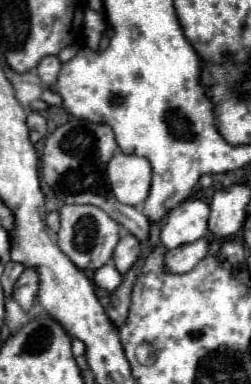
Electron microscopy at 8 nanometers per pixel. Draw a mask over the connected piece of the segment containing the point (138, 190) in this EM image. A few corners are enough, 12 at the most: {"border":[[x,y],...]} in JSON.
{"border":[[117,151],[107,179],[121,203],[139,207],[149,195],[151,165]]}

